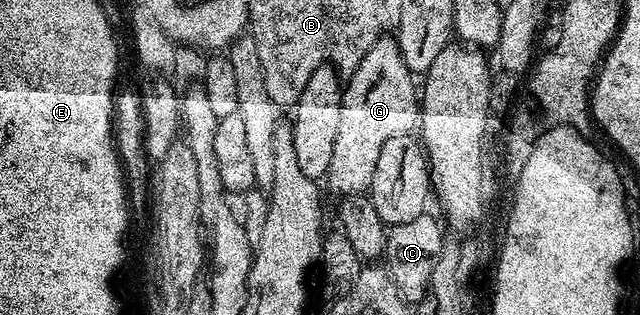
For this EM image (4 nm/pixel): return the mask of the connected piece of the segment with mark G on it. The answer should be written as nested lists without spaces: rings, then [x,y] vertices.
[[[382,37],[371,45],[367,57],[348,76],[341,92],[339,109],[339,133],[335,136],[335,150],[331,152],[331,165],[327,184],[337,197],[357,197],[368,192],[371,177],[375,177],[375,161],[379,161],[379,149],[391,141],[391,137],[413,135],[419,127],[419,87],[413,84],[414,72],[407,69],[403,53],[396,38]]]

